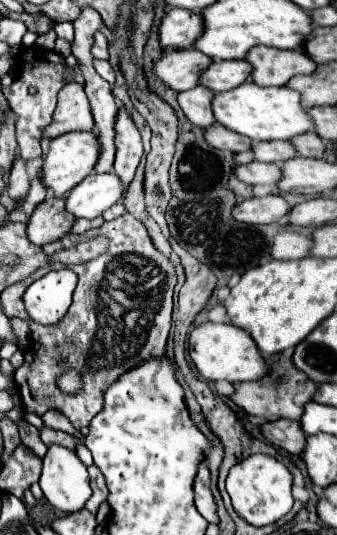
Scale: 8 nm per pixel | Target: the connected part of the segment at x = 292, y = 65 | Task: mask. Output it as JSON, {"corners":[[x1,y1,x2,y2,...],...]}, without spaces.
{"corners":[[253,47,247,55,247,61,253,65,253,81,257,85,287,85,287,81,299,73,311,75,317,69,317,63,303,51,281,51,271,47]]}

